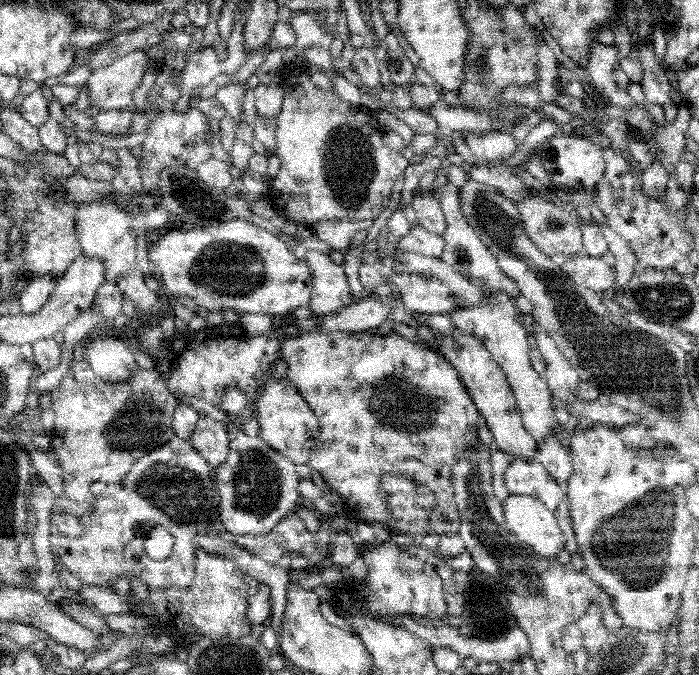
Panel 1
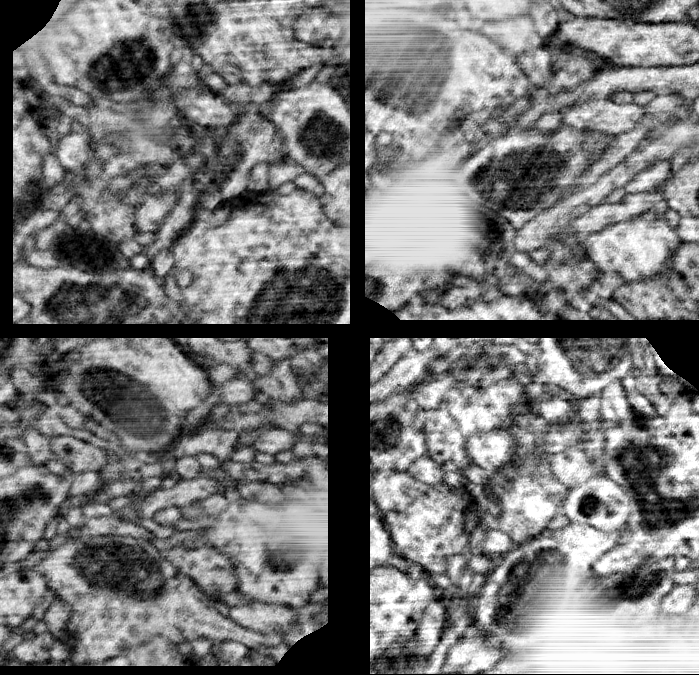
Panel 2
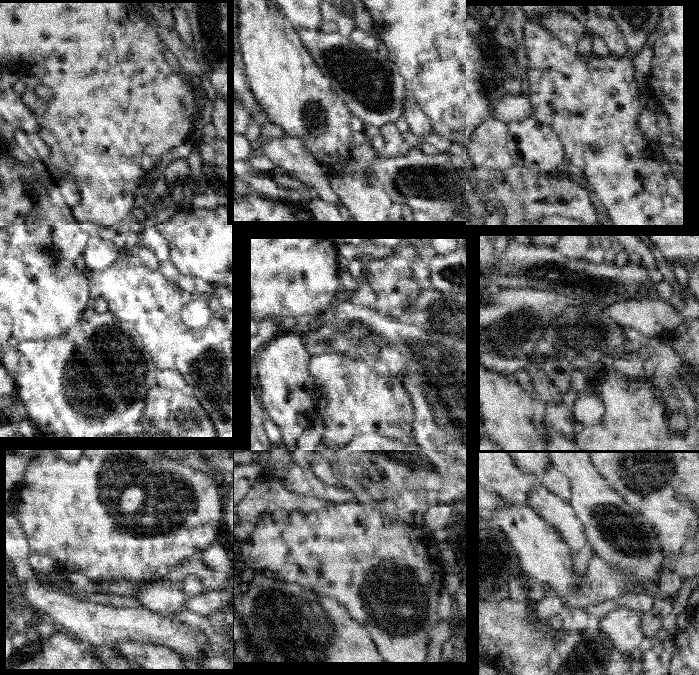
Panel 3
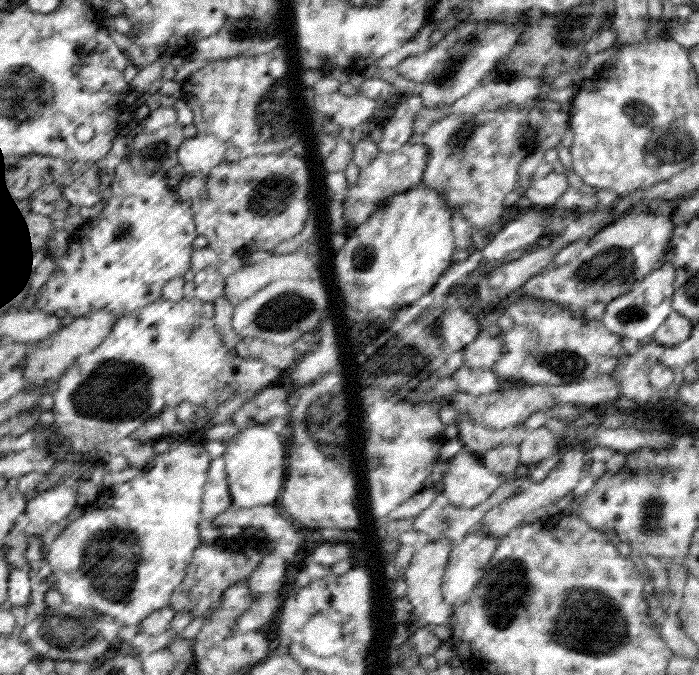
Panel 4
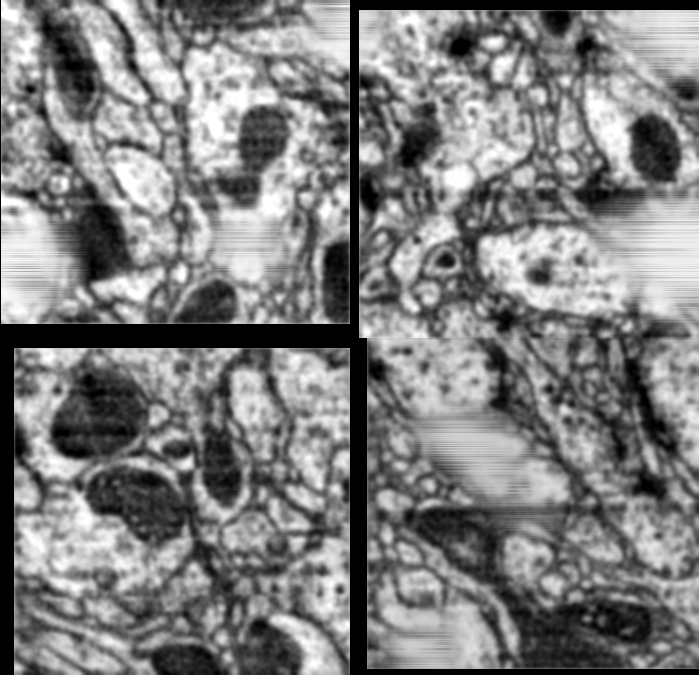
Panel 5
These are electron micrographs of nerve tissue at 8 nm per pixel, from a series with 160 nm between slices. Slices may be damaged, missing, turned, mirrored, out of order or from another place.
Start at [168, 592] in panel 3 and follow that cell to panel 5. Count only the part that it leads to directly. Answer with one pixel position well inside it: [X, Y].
[110, 612]

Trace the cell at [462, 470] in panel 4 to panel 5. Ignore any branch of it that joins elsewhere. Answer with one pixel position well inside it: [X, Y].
[254, 406]

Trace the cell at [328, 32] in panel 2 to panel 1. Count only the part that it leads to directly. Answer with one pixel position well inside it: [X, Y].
[172, 488]

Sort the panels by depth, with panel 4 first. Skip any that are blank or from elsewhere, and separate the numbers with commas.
4, 2, 1, 5, 3

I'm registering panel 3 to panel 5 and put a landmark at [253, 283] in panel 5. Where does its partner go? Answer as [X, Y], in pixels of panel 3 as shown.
[637, 632]

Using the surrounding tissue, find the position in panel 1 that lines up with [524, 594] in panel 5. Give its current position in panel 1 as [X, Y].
[557, 269]

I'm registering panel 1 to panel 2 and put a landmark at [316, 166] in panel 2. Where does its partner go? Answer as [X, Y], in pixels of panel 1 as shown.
[277, 483]

